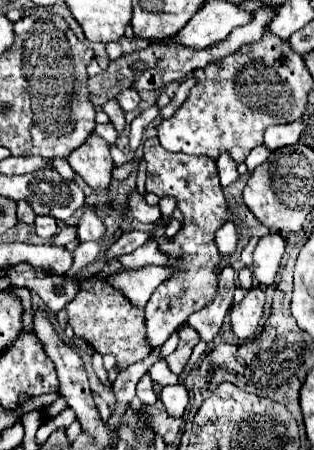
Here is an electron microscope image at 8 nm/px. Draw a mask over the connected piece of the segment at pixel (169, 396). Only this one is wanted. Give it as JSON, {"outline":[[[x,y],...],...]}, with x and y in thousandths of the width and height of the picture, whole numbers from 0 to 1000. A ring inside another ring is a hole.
{"outline":[[[586,853],[522,858],[510,889],[522,893],[535,924],[548,924],[548,929],[580,929],[586,911],[592,911],[592,902],[599,902],[599,867],[586,862]]]}

